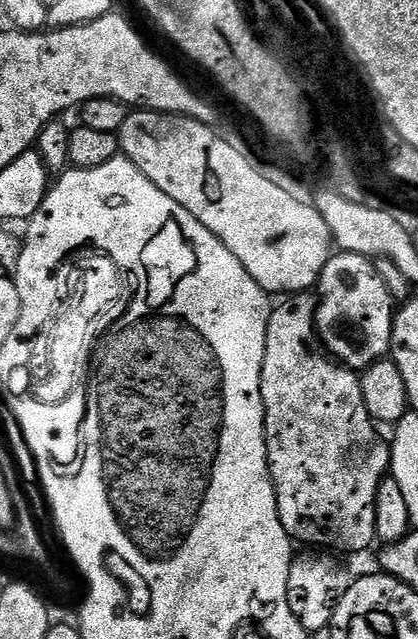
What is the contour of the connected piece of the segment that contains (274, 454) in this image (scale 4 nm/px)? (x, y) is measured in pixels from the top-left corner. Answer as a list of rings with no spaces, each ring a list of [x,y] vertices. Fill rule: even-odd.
[[[294,293],[282,298],[267,321],[261,396],[265,406],[269,476],[275,489],[279,521],[290,539],[333,553],[365,551],[377,539],[375,505],[381,482],[391,471],[391,447],[381,440],[378,424],[367,413],[358,372],[342,367],[327,354],[317,333],[317,299],[311,296]]]

